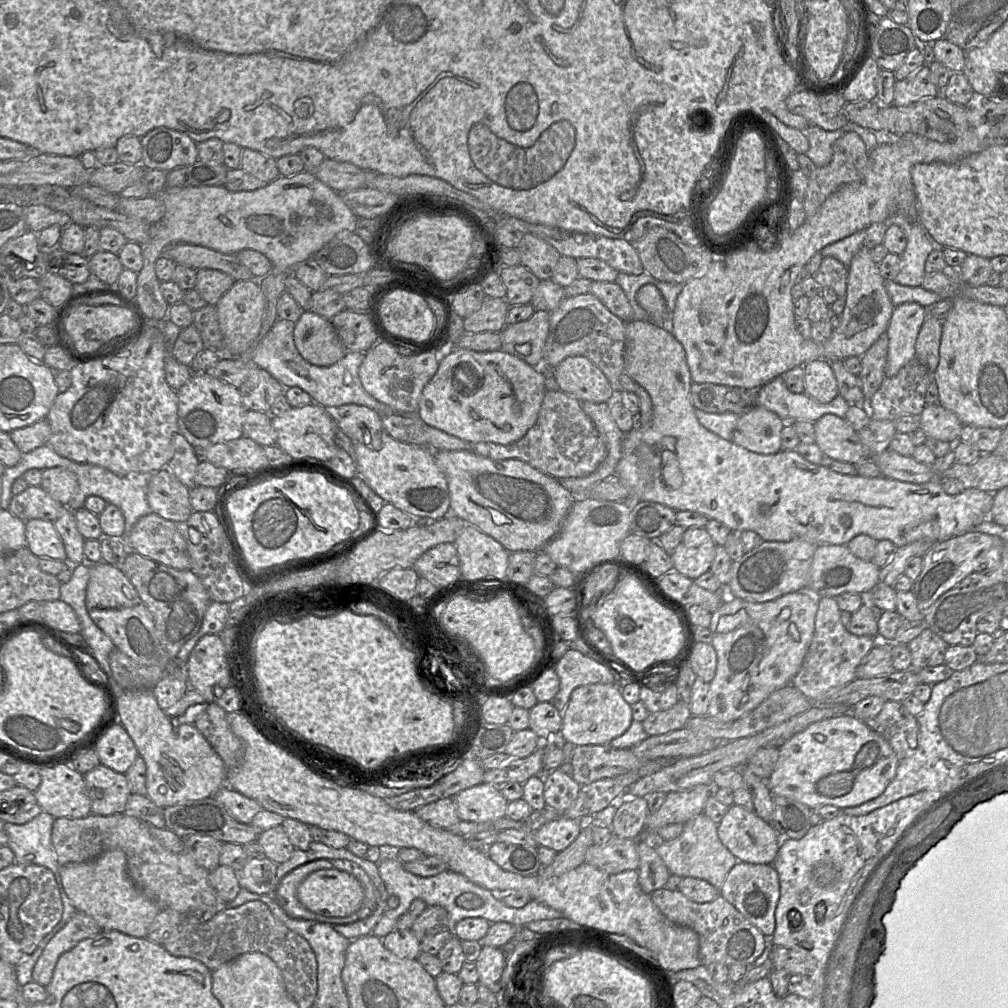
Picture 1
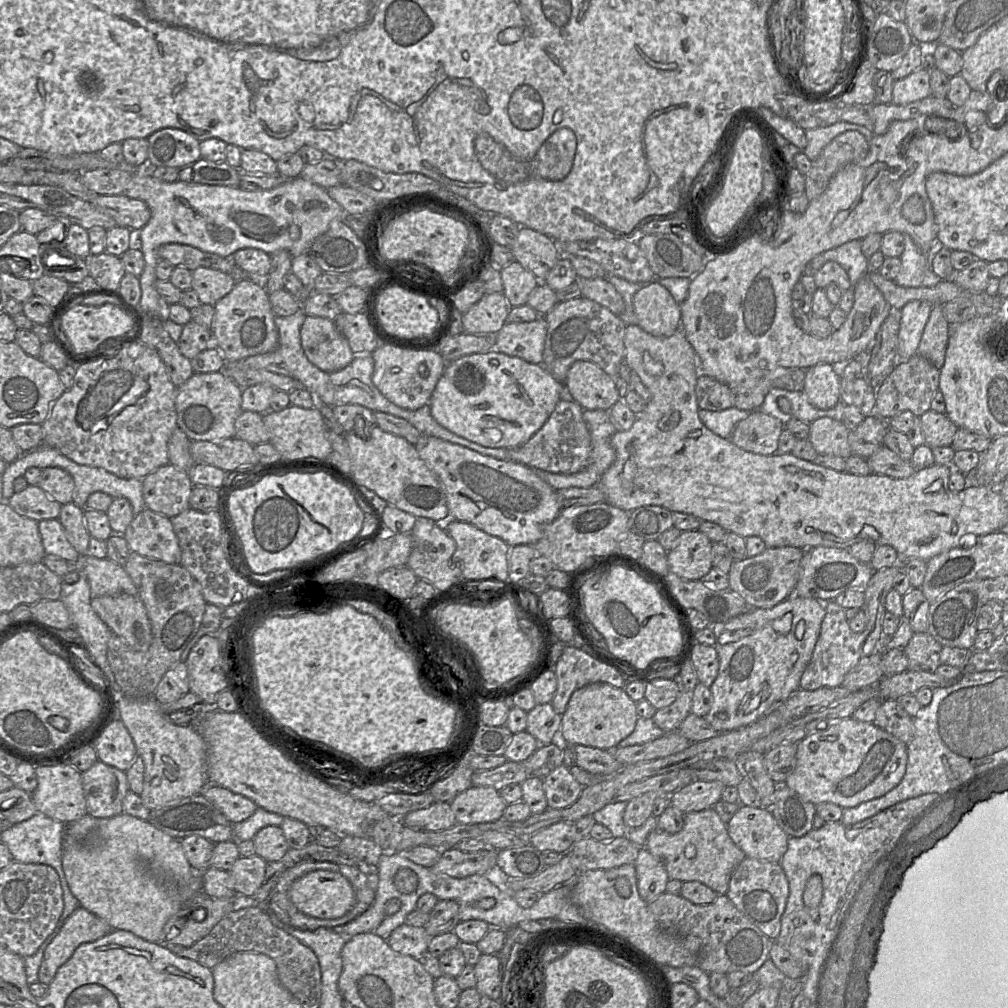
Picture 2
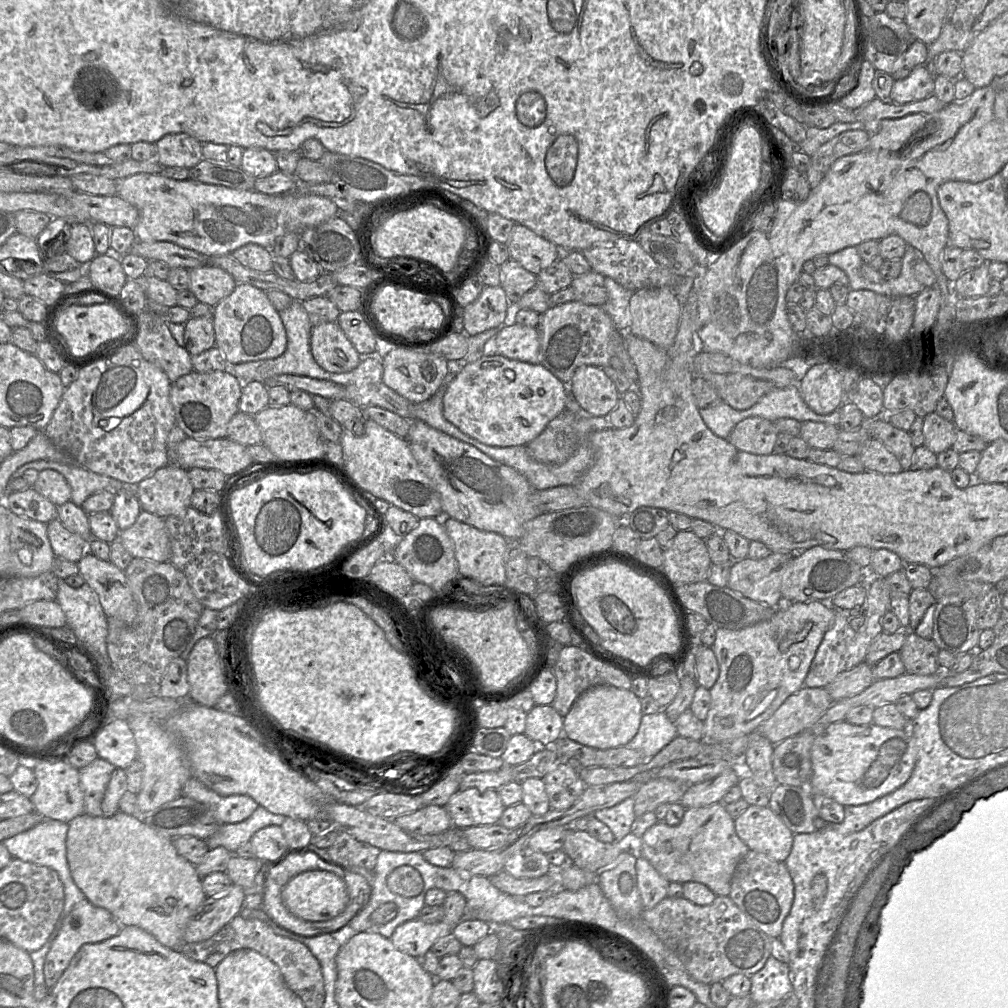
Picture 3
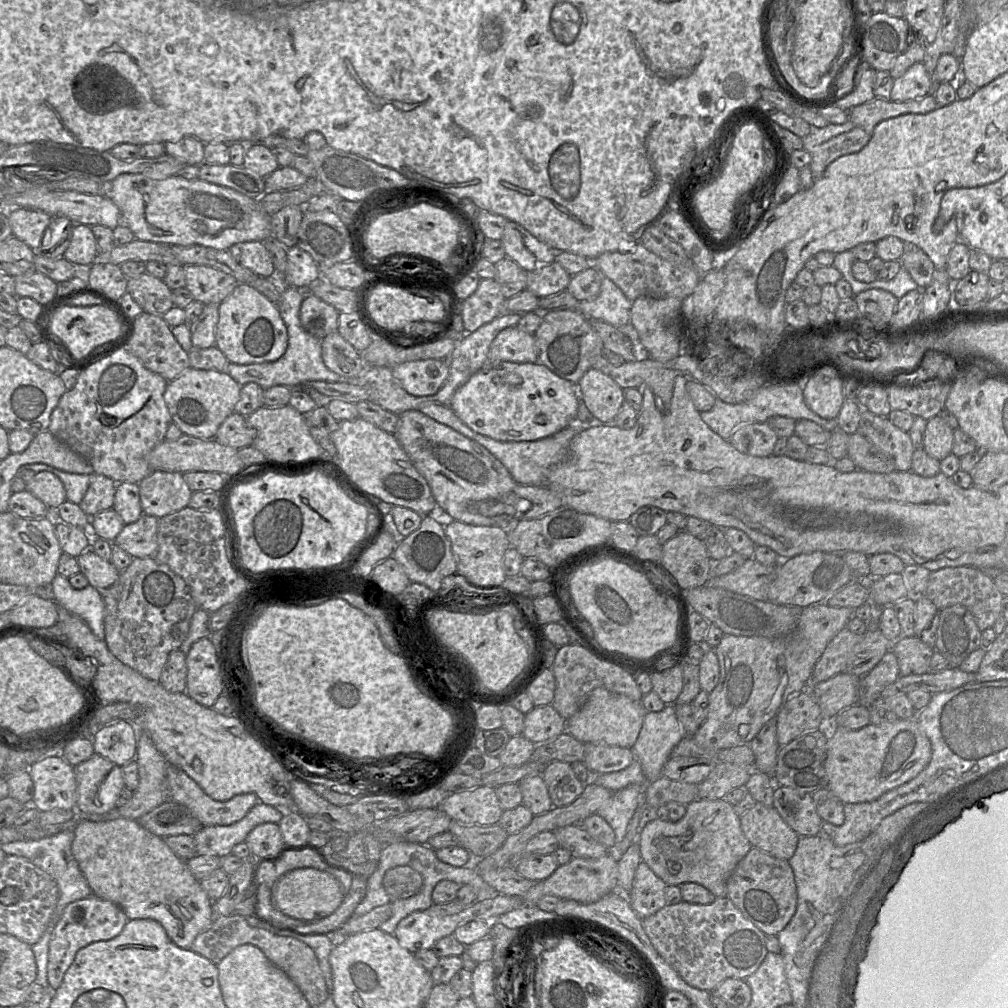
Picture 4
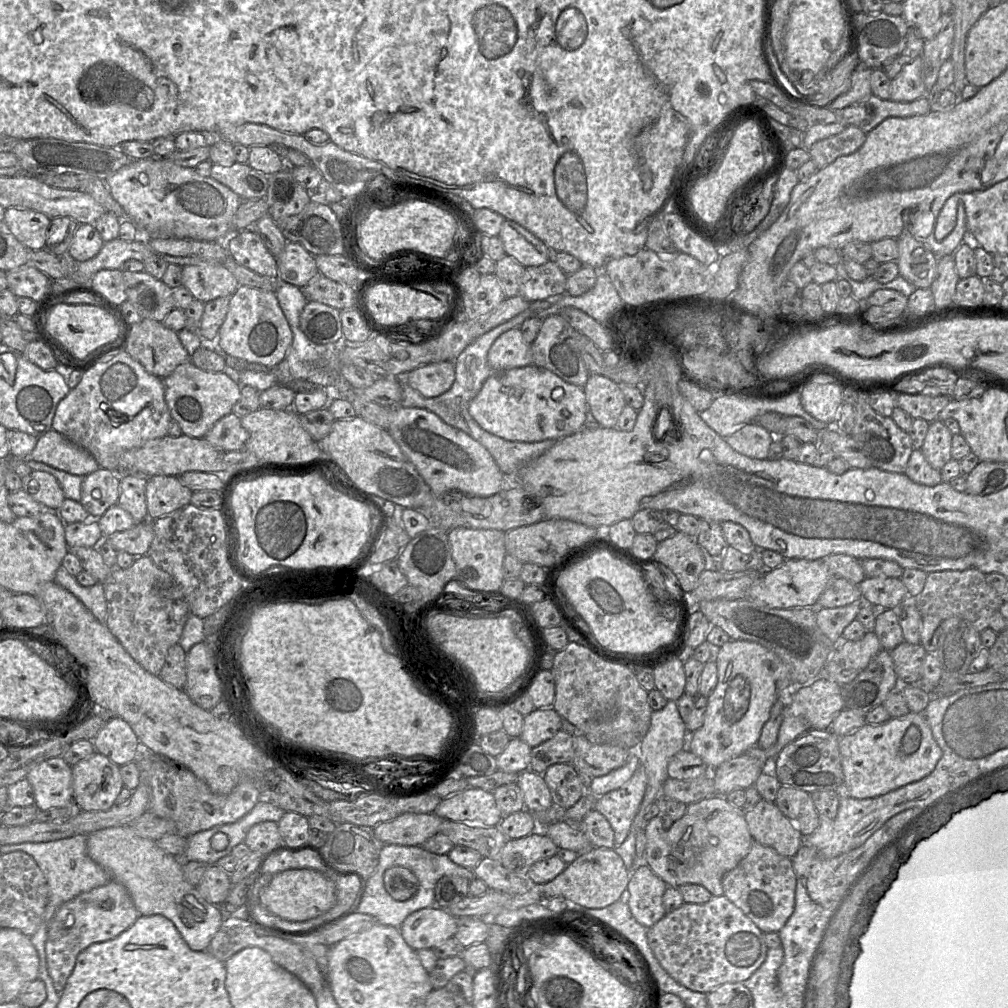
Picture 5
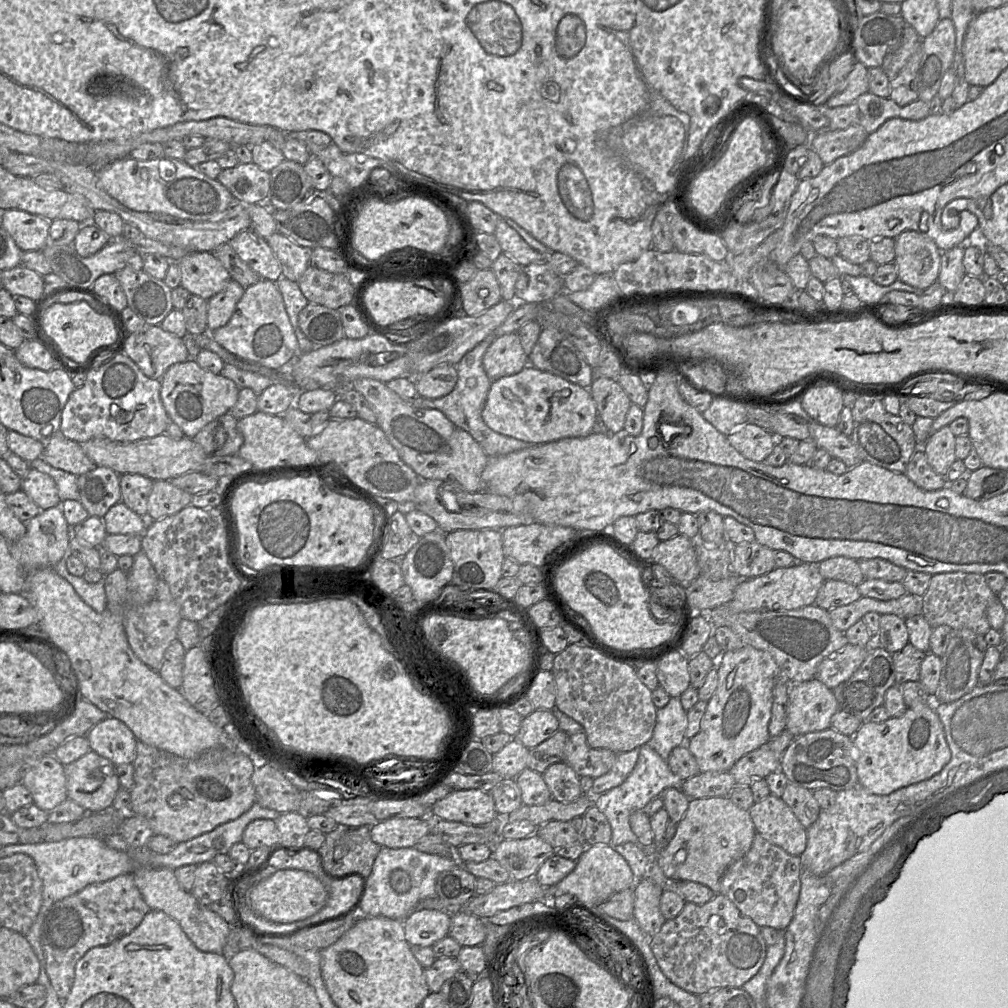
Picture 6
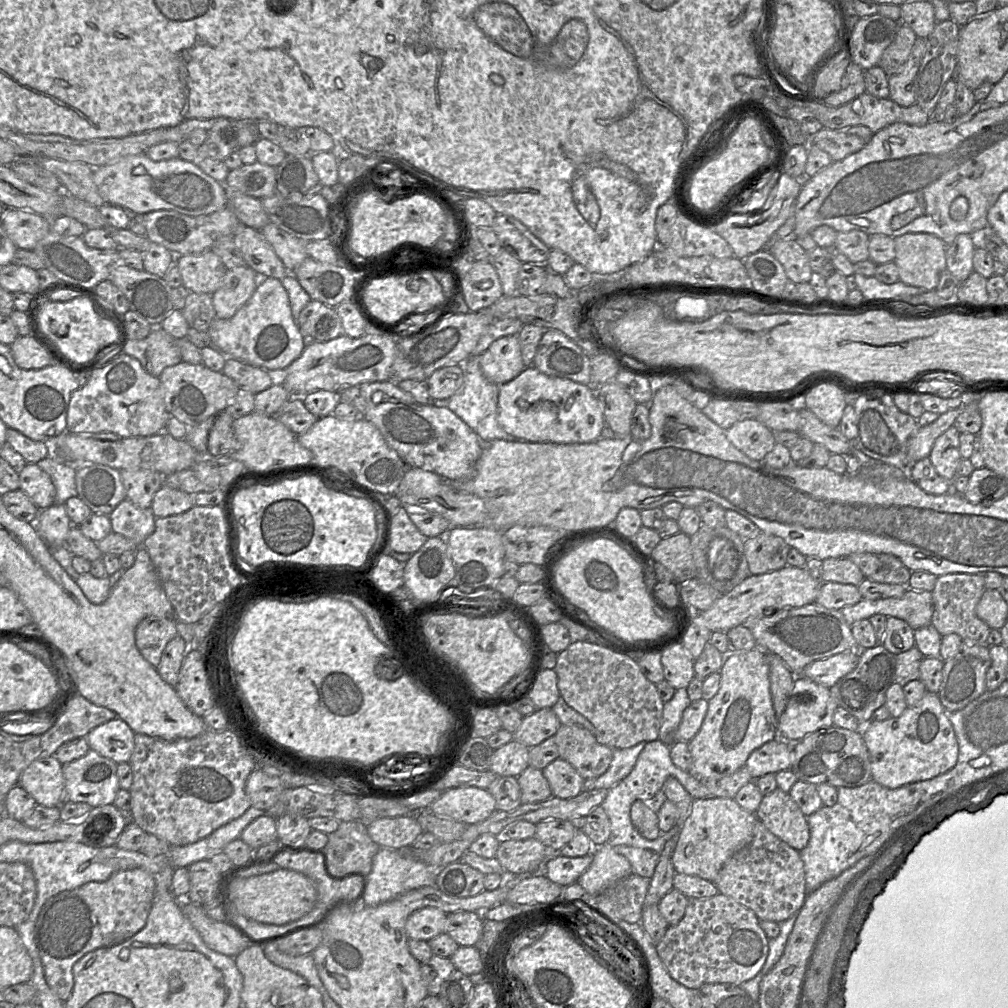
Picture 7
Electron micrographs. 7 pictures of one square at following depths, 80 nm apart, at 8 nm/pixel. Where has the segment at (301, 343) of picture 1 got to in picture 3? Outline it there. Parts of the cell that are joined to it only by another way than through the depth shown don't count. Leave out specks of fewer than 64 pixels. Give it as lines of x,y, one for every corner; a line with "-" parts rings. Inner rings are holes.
337,321
314,325
311,330
310,348
317,364
331,373
350,372
363,358

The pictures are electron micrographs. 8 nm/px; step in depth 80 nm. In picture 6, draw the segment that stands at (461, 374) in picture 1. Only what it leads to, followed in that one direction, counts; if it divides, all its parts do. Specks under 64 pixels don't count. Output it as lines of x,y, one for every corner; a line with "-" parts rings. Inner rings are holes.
528,364
516,374
492,381
482,417
495,432
525,442
547,443
592,433
597,407
588,388

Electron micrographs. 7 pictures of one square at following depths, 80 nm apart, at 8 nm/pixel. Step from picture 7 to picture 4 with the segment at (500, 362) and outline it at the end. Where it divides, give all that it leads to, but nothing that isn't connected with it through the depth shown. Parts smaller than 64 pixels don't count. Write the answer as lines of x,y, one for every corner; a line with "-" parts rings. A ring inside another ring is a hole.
518,326
501,330
490,345
489,362
536,363
535,336

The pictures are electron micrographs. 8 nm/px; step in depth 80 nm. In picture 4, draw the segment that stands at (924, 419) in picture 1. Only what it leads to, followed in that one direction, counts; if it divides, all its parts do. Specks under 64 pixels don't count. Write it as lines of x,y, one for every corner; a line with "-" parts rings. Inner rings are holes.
939,416
927,420
923,449
932,458
943,460
952,453
954,430

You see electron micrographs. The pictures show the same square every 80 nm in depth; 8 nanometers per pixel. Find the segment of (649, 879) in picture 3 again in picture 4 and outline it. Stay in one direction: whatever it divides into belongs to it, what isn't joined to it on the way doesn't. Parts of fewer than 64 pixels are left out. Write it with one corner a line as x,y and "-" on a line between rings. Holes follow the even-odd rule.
641,861
636,868
631,890
626,897
632,909
644,918
656,913
667,904
666,886
667,884
644,861

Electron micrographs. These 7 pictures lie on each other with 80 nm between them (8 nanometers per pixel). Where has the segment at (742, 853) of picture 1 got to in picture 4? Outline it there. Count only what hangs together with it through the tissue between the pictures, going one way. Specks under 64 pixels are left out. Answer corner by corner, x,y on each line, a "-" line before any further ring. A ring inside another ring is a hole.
756,802
740,816
740,823
752,847
779,859
788,860
793,856
800,836
774,807

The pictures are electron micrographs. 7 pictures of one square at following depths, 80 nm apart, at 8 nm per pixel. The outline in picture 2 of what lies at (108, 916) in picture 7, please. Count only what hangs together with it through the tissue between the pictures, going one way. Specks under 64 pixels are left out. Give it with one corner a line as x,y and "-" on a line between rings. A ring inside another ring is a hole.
79,906
47,946
39,968
38,981
48,986
59,967
71,958
78,946
93,942
111,930
104,919

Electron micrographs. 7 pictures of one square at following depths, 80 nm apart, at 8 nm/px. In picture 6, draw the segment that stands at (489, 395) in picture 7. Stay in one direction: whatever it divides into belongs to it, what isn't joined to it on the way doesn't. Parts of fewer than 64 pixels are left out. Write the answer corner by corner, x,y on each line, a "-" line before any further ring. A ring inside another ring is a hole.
494,333
488,335
483,341
478,343
472,350
463,356
456,365
458,372
457,383
448,395
441,398
431,399
418,395
417,393
415,399
407,401
417,408
437,409
441,411
452,423
470,433
489,457
506,455
514,451
537,446
535,443
525,442
495,432
488,427
483,420
482,412
492,383
483,367
483,357
488,347
496,338

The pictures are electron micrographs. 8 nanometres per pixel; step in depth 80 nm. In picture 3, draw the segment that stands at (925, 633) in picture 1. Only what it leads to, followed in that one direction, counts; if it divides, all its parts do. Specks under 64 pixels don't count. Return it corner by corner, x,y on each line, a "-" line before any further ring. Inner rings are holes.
914,632
907,633
906,640
898,651
906,673
916,675
937,674
940,671
938,653
940,649
931,639

